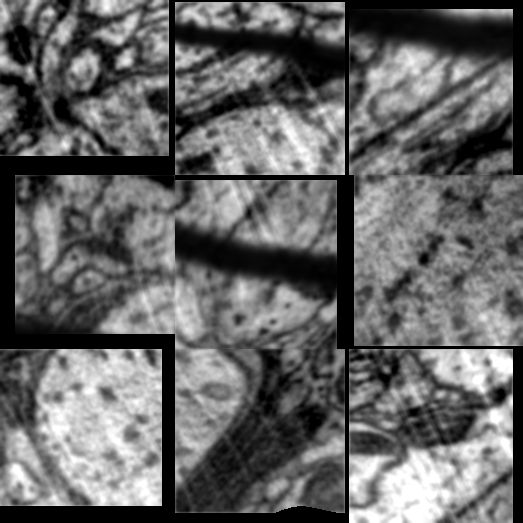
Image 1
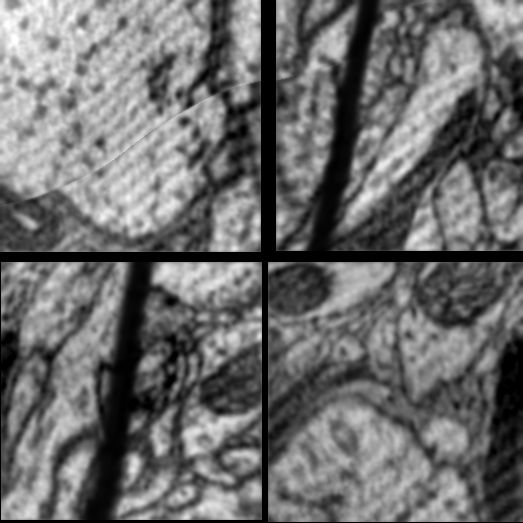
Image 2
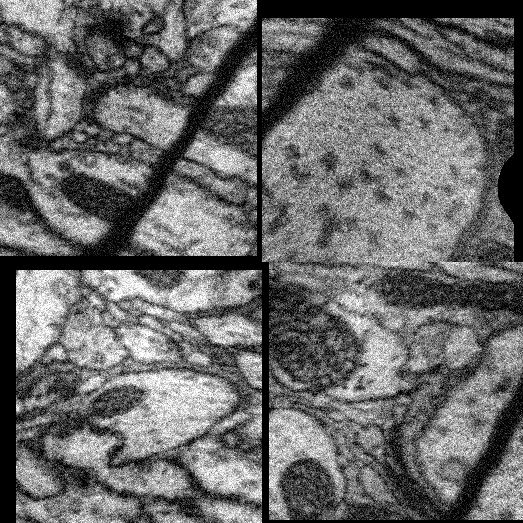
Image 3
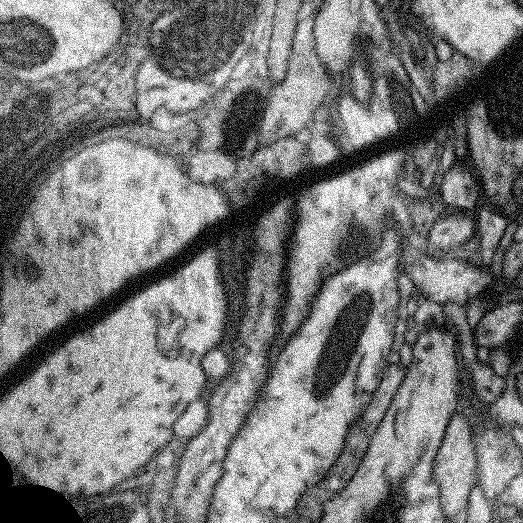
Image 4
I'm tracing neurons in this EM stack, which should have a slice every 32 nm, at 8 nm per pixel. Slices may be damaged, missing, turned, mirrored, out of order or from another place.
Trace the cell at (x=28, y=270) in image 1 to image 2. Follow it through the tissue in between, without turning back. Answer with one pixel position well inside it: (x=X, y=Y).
(x=500, y=180)

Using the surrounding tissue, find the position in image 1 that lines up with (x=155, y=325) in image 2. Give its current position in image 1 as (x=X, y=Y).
(x=397, y=390)

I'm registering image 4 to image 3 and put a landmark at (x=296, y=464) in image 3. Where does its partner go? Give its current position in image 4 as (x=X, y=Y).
(x=50, y=33)

